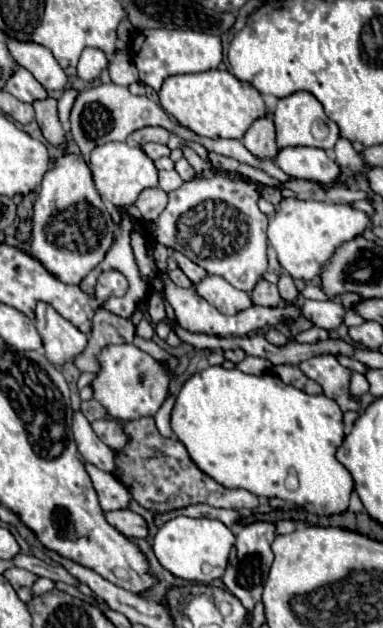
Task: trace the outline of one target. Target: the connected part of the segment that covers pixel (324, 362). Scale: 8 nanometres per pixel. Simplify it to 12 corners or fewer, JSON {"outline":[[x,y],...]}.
{"outline":[[334,356],[298,366],[336,400],[342,412],[360,410],[350,394],[352,370]]}

